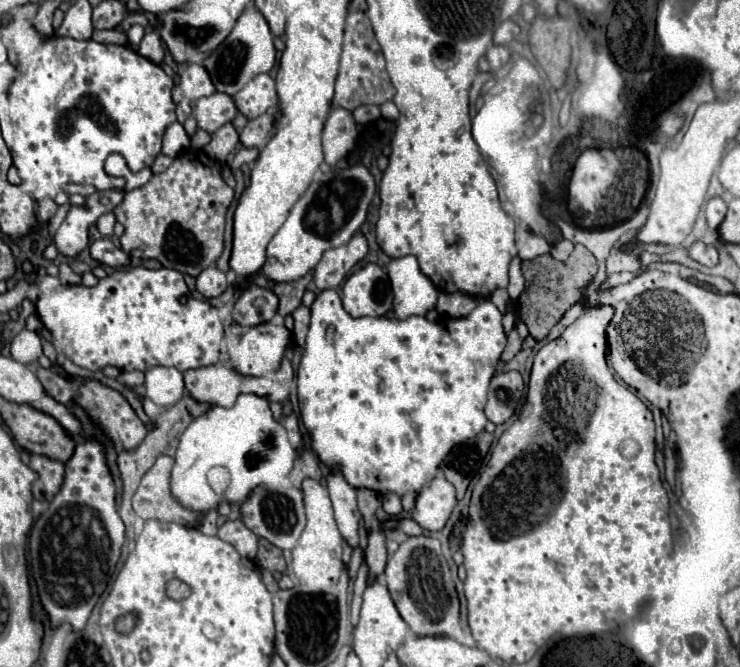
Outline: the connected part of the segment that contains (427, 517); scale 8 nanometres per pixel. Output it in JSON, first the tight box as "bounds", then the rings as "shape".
{"bounds":[412,474,456,532],"shape":[[[440,474],[428,484],[428,488],[422,488],[418,494],[418,510],[412,510],[412,518],[428,532],[442,530],[448,516],[456,506],[456,490],[454,486]]]}

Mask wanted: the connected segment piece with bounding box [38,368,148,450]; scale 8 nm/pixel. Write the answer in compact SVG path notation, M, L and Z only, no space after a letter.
M40 368L40 380L46 388L46 392L54 398L60 400L62 404L70 406L70 402L78 402L90 416L97 427L106 435L115 445L122 445L126 450L134 449L138 446L147 435L147 428L140 422L140 418L134 414L134 410L130 408L130 404L126 402L126 398L122 394L118 394L116 390L110 390L106 386L102 386L96 380L84 380L84 378L64 378L56 372L50 372L46 368Z

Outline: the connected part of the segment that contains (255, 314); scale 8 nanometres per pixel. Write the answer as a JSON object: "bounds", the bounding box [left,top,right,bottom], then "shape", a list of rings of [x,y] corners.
{"bounds":[232,286,278,328],"shape":[[[250,286],[236,298],[232,308],[232,320],[248,328],[272,320],[276,310],[278,310],[278,296],[270,288]]]}

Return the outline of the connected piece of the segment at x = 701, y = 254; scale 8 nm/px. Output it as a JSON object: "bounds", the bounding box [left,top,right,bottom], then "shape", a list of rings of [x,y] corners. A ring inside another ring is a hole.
{"bounds":[690,242,718,266],"shape":[[[694,242],[690,246],[690,256],[694,260],[698,260],[700,264],[704,266],[714,266],[718,262],[718,252],[716,252],[716,246],[708,246],[704,242]]]}

